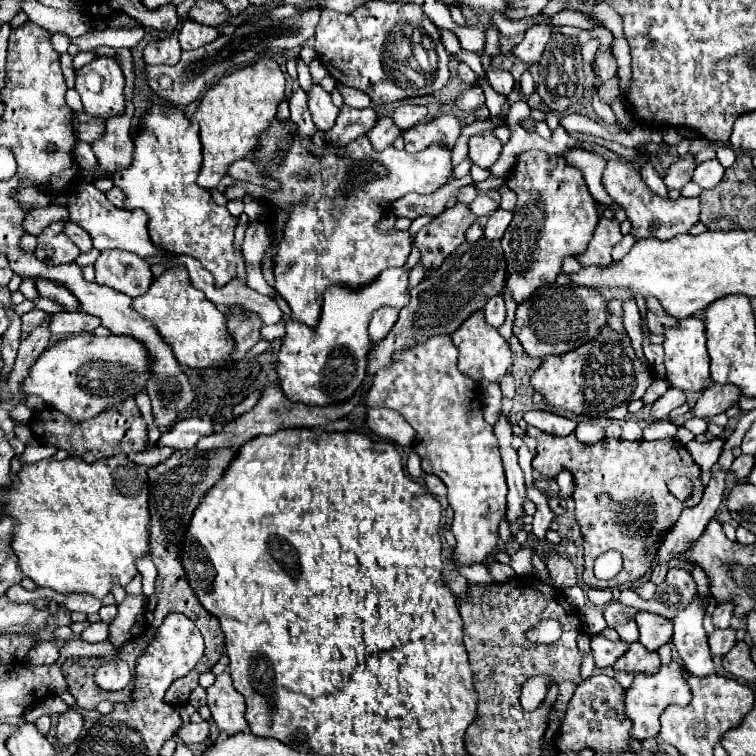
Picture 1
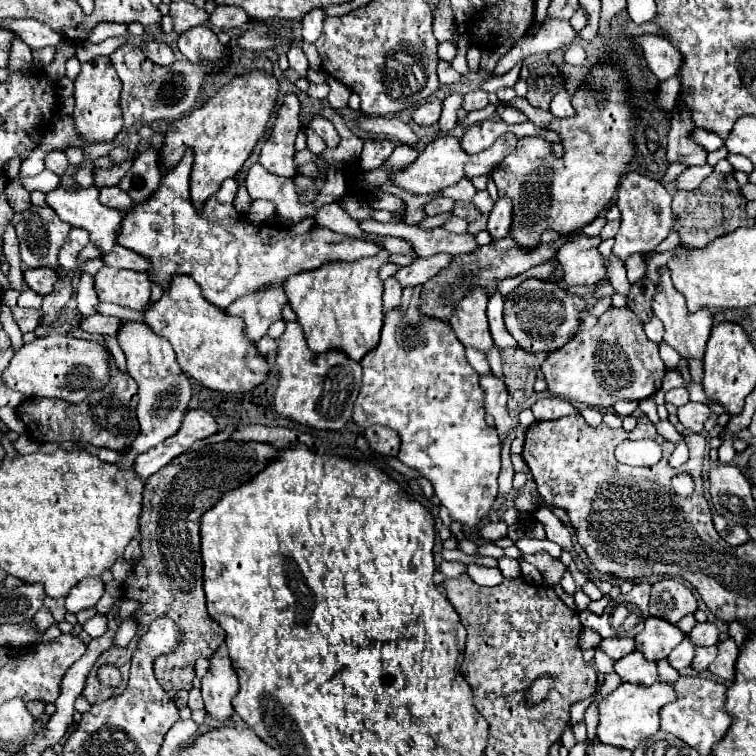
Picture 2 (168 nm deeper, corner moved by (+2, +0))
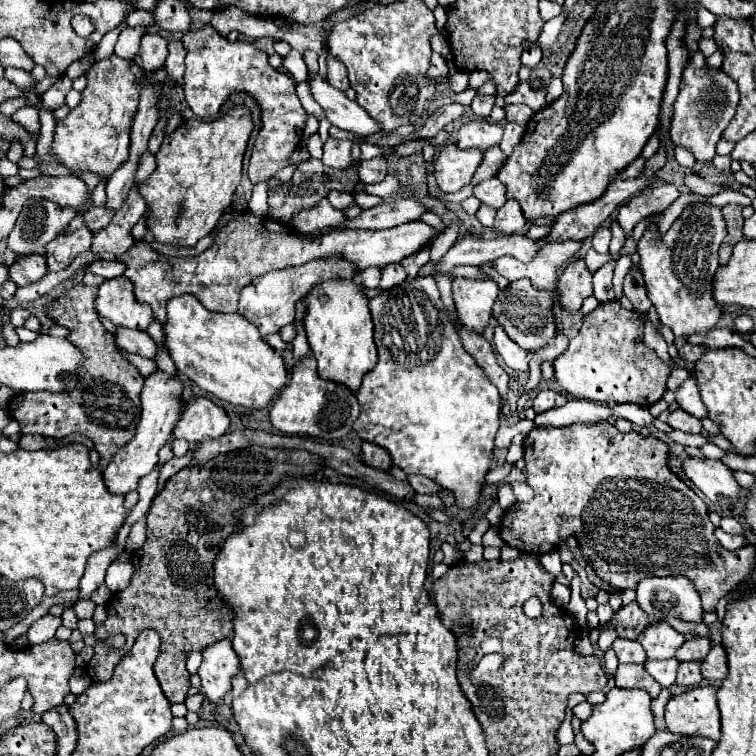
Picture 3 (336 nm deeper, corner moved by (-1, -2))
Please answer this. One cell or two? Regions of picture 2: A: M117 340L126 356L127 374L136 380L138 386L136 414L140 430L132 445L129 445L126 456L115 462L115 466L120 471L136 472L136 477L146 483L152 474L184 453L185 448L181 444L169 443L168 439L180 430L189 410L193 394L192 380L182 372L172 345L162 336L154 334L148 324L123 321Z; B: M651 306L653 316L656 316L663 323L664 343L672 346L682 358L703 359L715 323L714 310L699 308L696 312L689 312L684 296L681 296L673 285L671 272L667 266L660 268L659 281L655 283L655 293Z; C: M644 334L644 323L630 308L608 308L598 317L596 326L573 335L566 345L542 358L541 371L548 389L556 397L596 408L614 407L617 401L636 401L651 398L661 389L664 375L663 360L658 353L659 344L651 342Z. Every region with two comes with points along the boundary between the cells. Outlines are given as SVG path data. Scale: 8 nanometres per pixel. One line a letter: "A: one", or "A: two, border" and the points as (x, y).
A: two, border (167, 442), (157, 443), (143, 451), (134, 461), (133, 470)
B: one
C: one

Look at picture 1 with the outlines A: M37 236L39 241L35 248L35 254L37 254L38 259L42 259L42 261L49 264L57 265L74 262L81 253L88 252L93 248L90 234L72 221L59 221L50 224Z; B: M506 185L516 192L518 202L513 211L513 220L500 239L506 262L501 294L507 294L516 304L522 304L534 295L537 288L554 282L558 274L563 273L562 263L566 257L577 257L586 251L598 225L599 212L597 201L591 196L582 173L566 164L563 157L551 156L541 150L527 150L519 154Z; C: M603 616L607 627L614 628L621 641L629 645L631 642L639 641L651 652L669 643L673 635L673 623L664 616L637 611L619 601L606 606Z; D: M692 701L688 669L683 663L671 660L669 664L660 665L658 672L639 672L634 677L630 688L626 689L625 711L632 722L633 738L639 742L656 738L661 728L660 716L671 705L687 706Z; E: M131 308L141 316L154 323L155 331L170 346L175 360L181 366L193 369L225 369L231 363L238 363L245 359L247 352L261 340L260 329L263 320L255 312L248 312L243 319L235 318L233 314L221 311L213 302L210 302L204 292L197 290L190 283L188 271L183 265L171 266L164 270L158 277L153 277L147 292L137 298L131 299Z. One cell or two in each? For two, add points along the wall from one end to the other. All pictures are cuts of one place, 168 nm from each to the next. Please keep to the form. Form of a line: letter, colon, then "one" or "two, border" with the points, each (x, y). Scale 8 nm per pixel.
A: two, border (65, 221), (62, 231), (81, 252)
B: one
C: two, border (637, 611), (633, 618), (638, 630), (639, 640)
D: one
E: two, border (225, 312), (226, 331), (233, 342), (230, 353), (232, 361)

